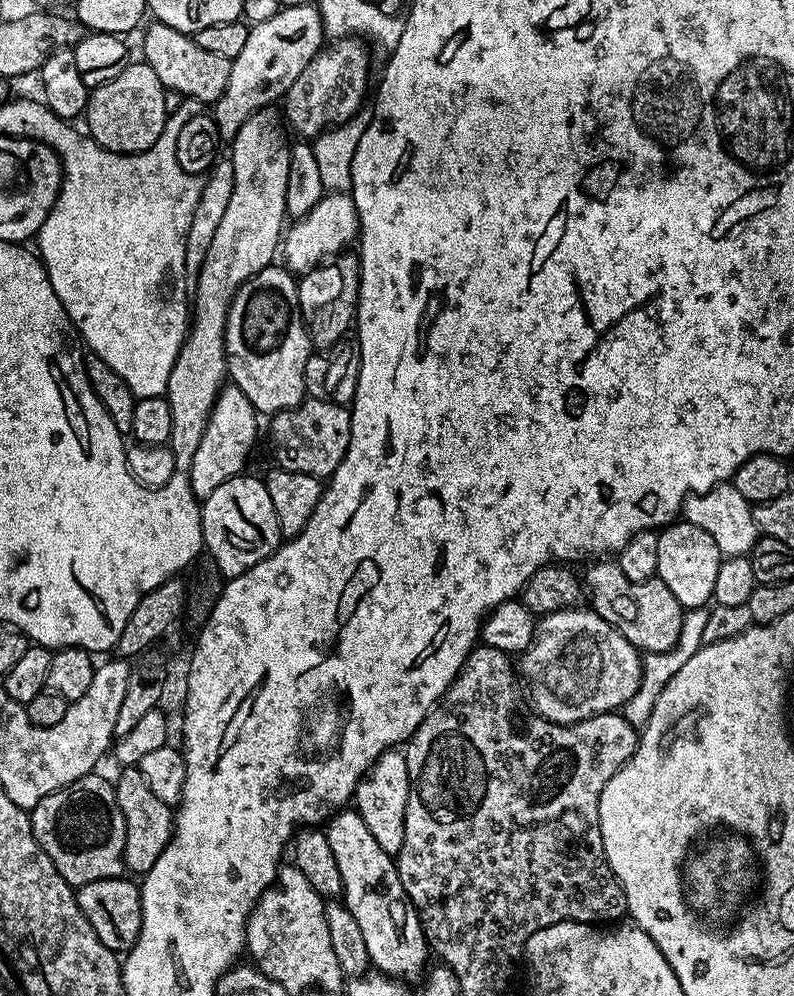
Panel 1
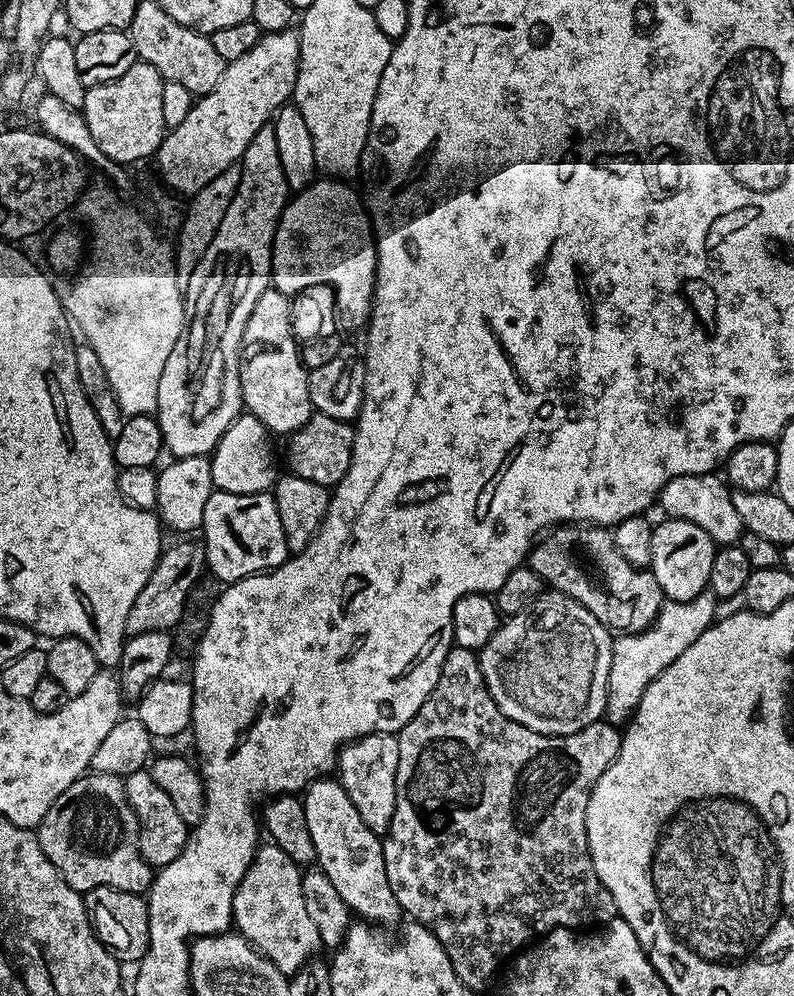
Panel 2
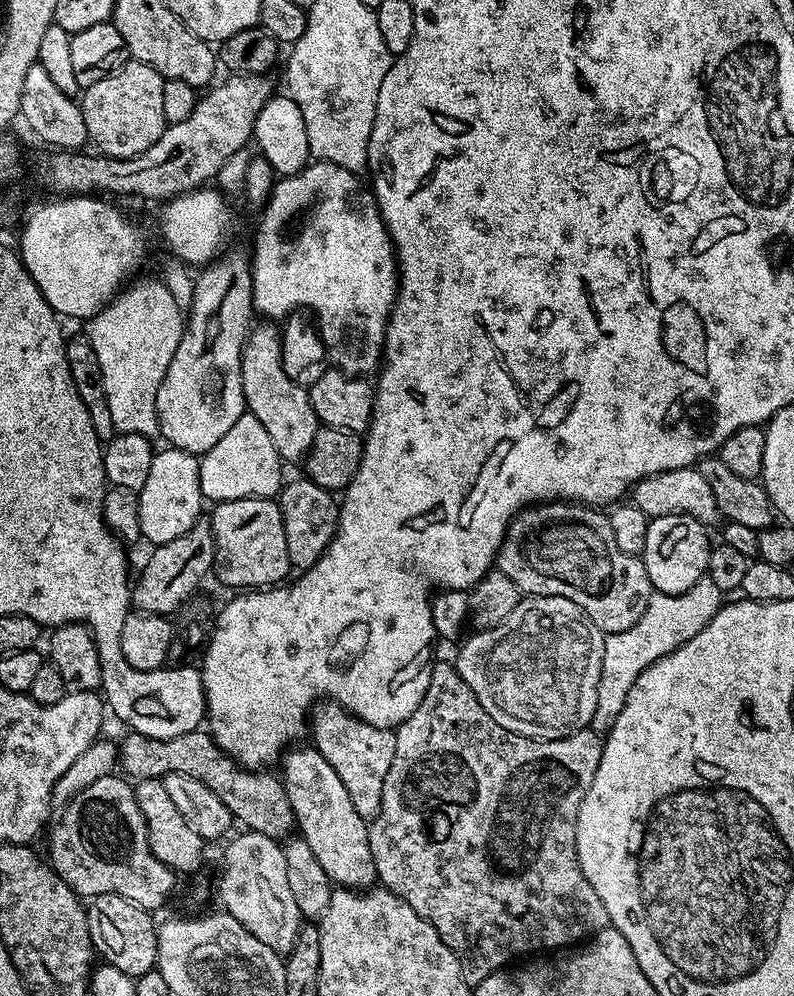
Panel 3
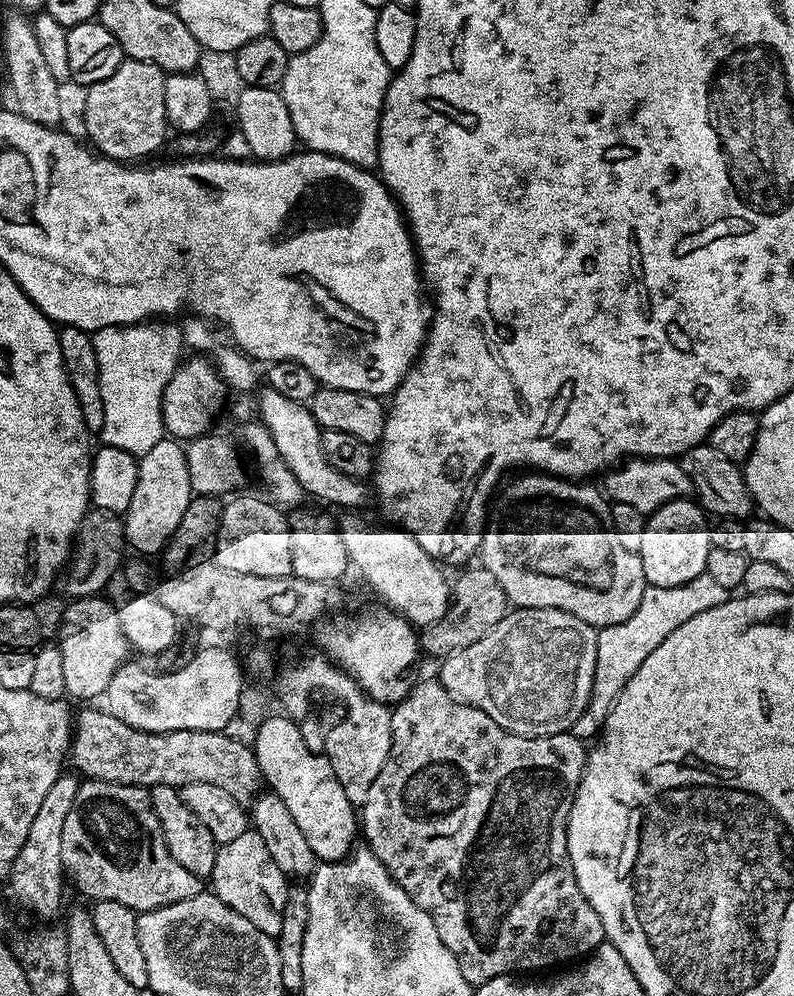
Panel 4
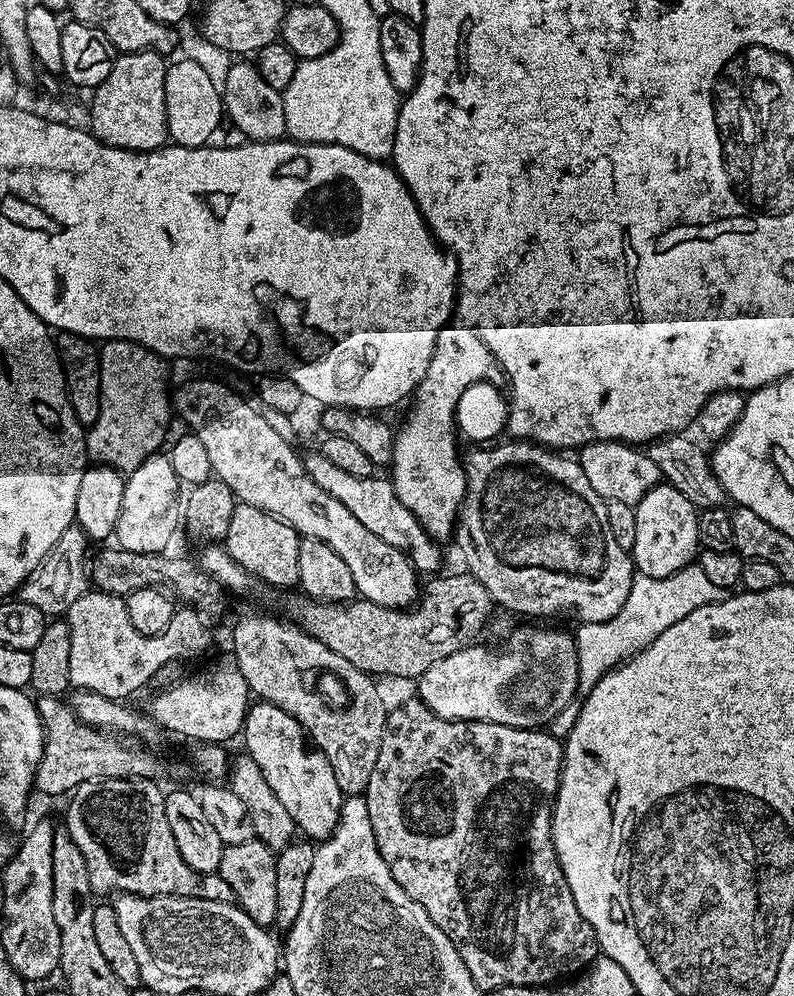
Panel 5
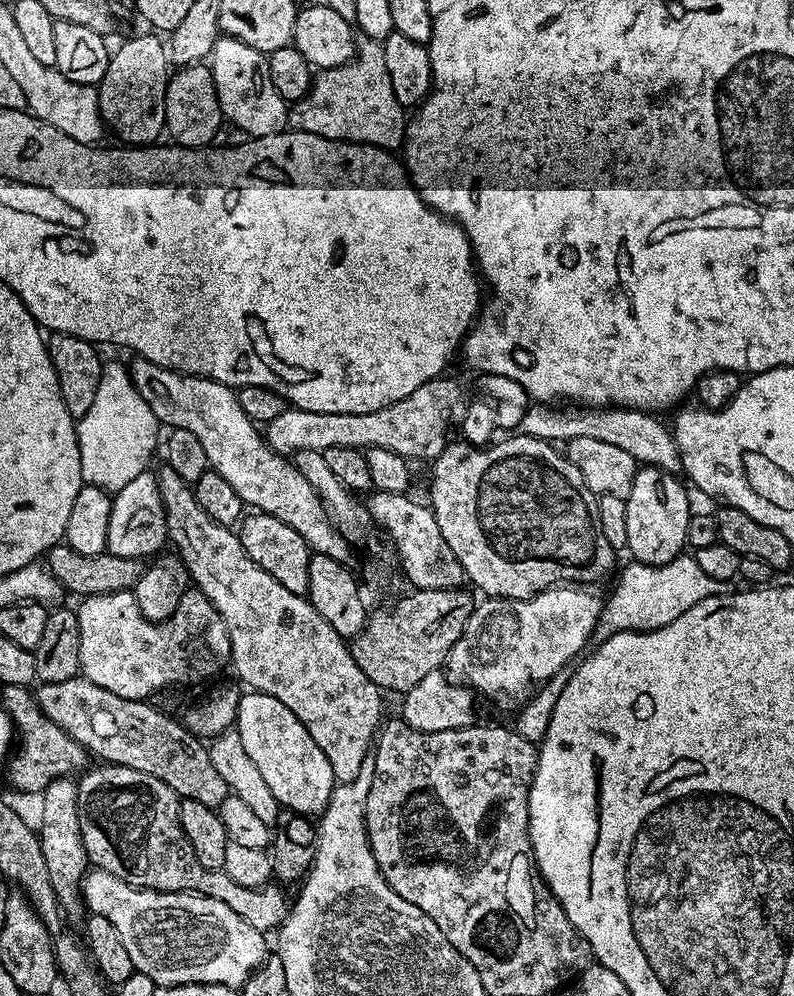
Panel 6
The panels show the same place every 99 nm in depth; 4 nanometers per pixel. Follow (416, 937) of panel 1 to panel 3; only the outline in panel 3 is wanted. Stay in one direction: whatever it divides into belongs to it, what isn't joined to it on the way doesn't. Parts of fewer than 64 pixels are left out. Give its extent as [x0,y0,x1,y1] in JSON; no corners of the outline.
[282,746,377,890]

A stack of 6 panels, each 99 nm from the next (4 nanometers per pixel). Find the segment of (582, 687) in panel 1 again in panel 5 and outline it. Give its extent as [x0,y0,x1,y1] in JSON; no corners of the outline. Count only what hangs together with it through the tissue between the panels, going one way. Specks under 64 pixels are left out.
[418,628,578,728]

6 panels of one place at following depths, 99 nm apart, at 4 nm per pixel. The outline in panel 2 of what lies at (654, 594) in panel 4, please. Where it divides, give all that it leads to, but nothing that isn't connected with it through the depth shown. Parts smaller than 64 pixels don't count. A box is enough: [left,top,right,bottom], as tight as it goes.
[603,590,718,726]

